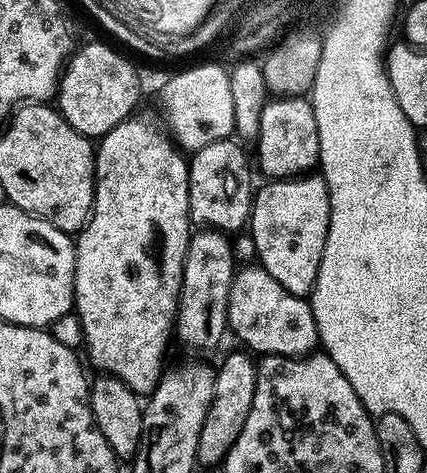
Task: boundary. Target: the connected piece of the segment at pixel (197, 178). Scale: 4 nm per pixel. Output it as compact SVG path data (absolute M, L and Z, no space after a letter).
M227 138L225 140L217 140L216 142L208 142L208 146L204 146L199 152L193 153L189 157L188 163L190 169L188 170L188 206L190 207L190 219L195 225L203 228L213 228L219 232L227 234L234 234L238 227L245 225L250 219L250 205L252 203L252 187L250 188L250 168L252 172L252 164L246 161L246 152L241 148L243 145L237 139Z

